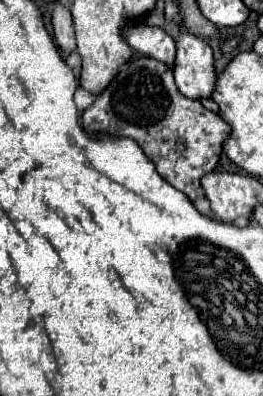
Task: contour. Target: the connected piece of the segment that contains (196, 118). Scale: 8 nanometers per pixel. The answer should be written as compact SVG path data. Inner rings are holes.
M135 55L129 61L129 65L125 63L119 69L119 73L111 81L111 85L103 93L99 93L97 99L83 111L81 121L89 133L105 131L113 137L129 137L129 139L137 141L137 145L145 151L145 155L155 163L159 175L167 183L171 183L175 189L183 191L191 201L197 197L203 197L199 179L205 173L215 169L219 155L223 151L223 141L231 131L229 125L221 117L217 117L217 113L205 109L199 101L193 101L193 99L187 99L185 95L181 95L181 91L177 89L175 81L173 81L171 67L167 67L165 63L161 63L157 59L145 57L145 55Z

